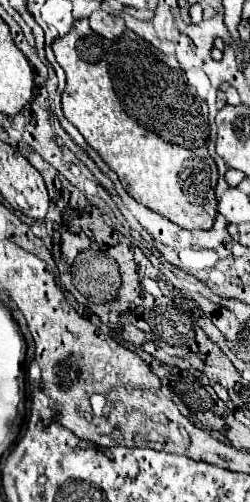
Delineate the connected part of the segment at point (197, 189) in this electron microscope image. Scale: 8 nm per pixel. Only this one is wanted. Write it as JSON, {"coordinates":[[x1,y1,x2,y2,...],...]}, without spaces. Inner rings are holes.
{"coordinates":[[76,19,70,33,58,37,52,49,58,65,66,71,66,89,62,93,64,117,118,175,124,189,138,203,168,217,182,229,210,229,218,213,214,197,218,169,206,151,210,123,206,119,192,119,192,115,180,119,178,103,186,103,186,113,194,111,194,117,204,113,202,99,186,83,178,59,170,51,162,55,164,87,158,87,152,41,140,39,130,29,120,39,104,39,90,29,88,19],[142,63,146,65,142,67],[156,101,160,103,156,105]]}

